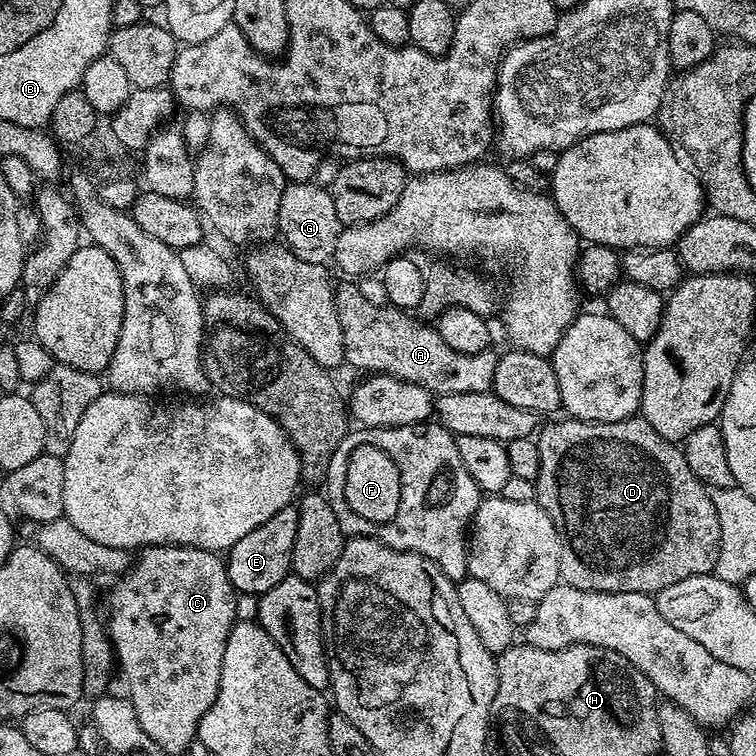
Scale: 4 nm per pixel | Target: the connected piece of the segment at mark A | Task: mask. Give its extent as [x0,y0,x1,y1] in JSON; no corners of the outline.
[336,282,497,396]

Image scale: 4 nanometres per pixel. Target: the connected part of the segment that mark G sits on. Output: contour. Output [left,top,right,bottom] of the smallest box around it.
[277,181,341,265]

